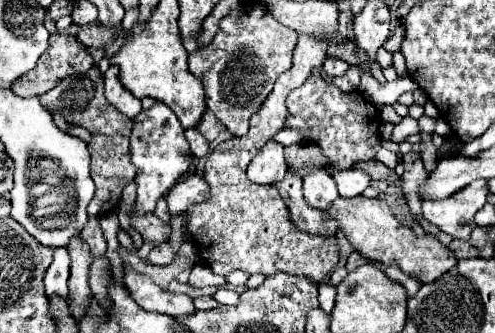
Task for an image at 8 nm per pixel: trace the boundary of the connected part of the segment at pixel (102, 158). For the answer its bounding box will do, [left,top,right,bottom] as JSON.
[41,67,137,215]

